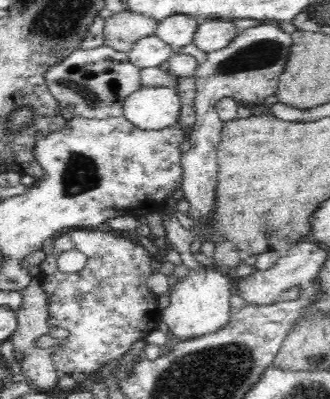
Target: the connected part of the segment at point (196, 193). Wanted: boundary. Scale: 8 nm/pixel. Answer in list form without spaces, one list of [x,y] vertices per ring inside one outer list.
[[[261,23],[244,30],[230,42],[223,50],[206,53],[206,60],[199,64],[194,73],[196,76],[195,121],[189,130],[189,146],[182,156],[184,165],[184,179],[181,190],[184,191],[185,203],[183,208],[195,226],[207,232],[213,238],[214,251],[209,263],[228,271],[235,279],[235,272],[244,264],[245,252],[236,246],[236,242],[226,233],[216,229],[216,212],[218,212],[218,172],[217,146],[221,139],[223,120],[216,112],[216,103],[225,96],[231,96],[242,105],[260,106],[270,96],[276,94],[280,76],[284,74],[288,59],[290,58],[292,38],[290,34],[282,31],[279,26]]]

